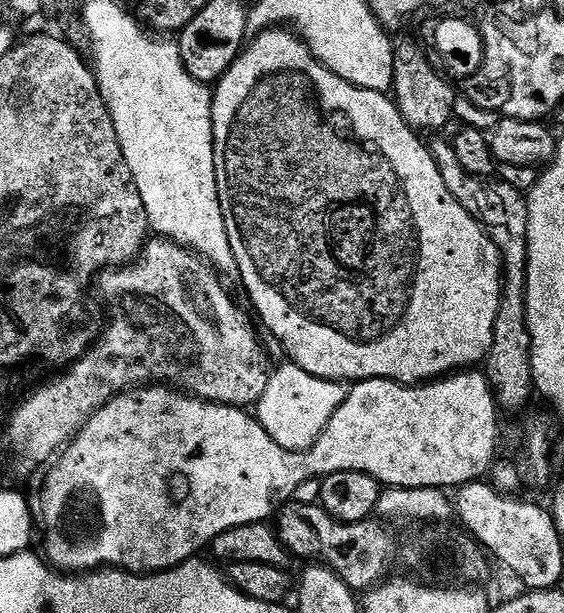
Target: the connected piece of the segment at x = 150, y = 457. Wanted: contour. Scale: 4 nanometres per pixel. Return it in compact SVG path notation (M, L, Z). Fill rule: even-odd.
M461 370L455 374L449 374L439 380L433 380L423 384L399 384L397 380L362 380L351 385L346 402L342 406L338 406L338 410L334 414L334 418L330 418L330 422L326 426L326 430L322 430L322 434L314 442L314 446L308 449L307 452L291 452L286 450L282 446L278 446L278 442L274 442L274 438L270 438L270 434L266 434L266 430L260 425L259 420L255 415L249 414L243 408L231 408L228 404L211 404L209 400L198 400L195 396L189 396L187 394L181 394L179 391L173 390L168 386L141 386L135 390L129 390L127 392L120 393L119 396L115 396L113 400L109 400L108 403L103 404L93 416L84 423L83 428L72 437L70 443L47 465L46 471L48 473L44 476L44 481L40 484L40 489L36 493L30 496L30 505L32 507L32 523L35 531L38 533L38 548L42 553L43 559L47 561L51 567L55 568L57 572L63 572L65 574L83 574L93 570L123 570L133 574L155 574L157 572L167 572L169 568L176 568L180 564L184 564L190 559L193 559L200 551L207 549L214 538L218 538L218 534L226 534L226 530L234 530L234 526L246 526L247 524L263 524L271 521L275 517L276 513L289 503L293 499L292 496L300 487L303 486L307 480L315 481L317 478L323 478L330 474L338 474L339 472L361 472L362 474L370 474L376 480L380 481L381 485L388 488L438 488L441 490L459 489L461 486L471 484L479 481L481 478L489 475L490 469L497 459L498 453L496 453L496 447L500 444L500 416L498 411L498 405L496 397L492 395L492 388L488 385L488 377L483 371L480 370Z

